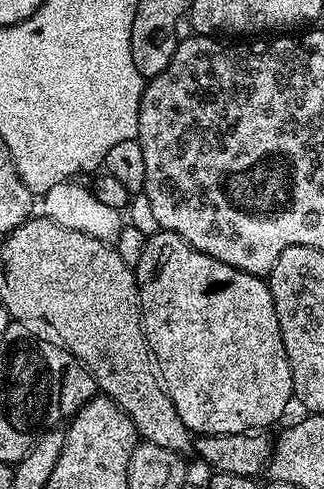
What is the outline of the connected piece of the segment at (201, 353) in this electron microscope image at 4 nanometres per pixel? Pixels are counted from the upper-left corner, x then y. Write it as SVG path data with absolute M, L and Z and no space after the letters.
M159 230L152 233L148 237L146 244L144 244L144 251L141 252L140 262L133 267L135 271L135 282L139 285L139 309L143 311L143 331L147 337L147 343L151 349L151 353L155 355L155 365L159 367L159 375L163 378L163 387L167 389L167 395L173 400L173 408L177 408L177 416L181 416L183 423L191 430L192 435L202 436L205 434L245 434L248 432L259 432L264 428L263 426L271 426L283 413L287 410L287 405L292 405L293 391L291 388L291 369L289 368L289 360L285 352L285 344L281 340L281 328L277 324L277 312L273 308L273 296L271 295L271 287L266 281L258 274L250 274L244 270L233 268L229 264L225 264L221 260L217 260L213 256L209 256L205 252L201 252L197 248L193 248L181 236L177 236L168 230Z

